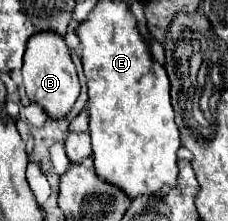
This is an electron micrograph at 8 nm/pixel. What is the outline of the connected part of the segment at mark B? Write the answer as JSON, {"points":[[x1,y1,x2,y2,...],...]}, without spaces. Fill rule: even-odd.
{"points":[[36,33,30,37,24,53,24,89,32,103,38,103,46,115,54,121,62,121,68,117,70,109,74,107,78,95,80,95,80,83,76,75,76,67,70,59,70,49,66,47,64,38,54,33]]}

